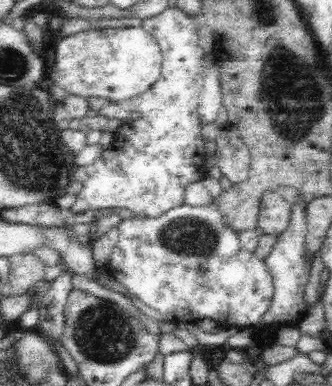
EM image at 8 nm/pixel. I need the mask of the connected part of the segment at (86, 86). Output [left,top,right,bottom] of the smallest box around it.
[48,27,163,103]

